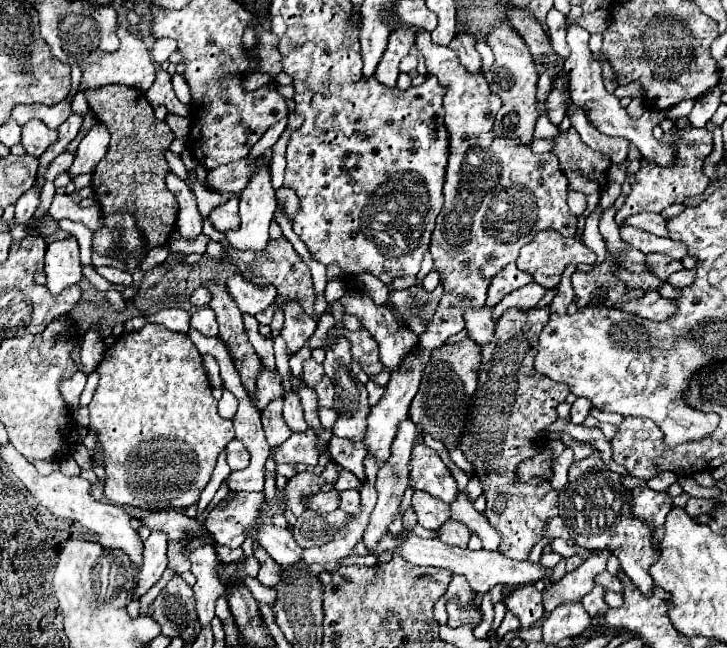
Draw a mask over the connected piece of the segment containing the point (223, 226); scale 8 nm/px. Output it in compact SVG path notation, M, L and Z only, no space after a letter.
M233 198L233 200L229 200L227 204L215 208L215 210L211 212L209 220L211 220L211 222L215 224L215 228L221 230L221 232L235 230L235 228L239 228L239 214L237 214L237 212L239 212L239 200Z

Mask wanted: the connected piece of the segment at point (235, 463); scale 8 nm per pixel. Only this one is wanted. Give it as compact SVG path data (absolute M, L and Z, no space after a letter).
M237 438L227 446L227 464L231 470L243 470L249 464L249 452Z

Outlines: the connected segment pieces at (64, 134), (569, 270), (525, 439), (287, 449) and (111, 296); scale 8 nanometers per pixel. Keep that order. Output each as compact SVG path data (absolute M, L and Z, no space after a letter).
M71 114L61 126L59 126L59 138L57 138L57 142L53 144L53 146L49 146L49 150L39 158L39 172L37 172L37 180L39 178L43 178L43 166L47 164L47 162L51 162L51 158L55 158L59 152L63 152L67 146L69 146L69 142L79 134L79 128L81 128L81 124L83 124L83 118L77 118L77 114Z
M568 266L563 272L559 286L557 286L557 294L550 304L552 312L559 315L567 313L567 307L575 295L570 280L575 270L574 266Z
M545 306L527 312L505 310L495 322L493 340L481 346L479 384L469 408L471 418L459 438L459 448L471 462L473 476L479 478L487 498L485 516L501 532L501 552L515 560L529 558L531 548L543 538L545 522L559 514L559 490L551 486L551 480L543 476L527 482L517 480L519 464L539 454L541 434L559 418L555 406L565 402L569 394L567 386L551 382L533 370L539 334L547 318L549 308Z
M313 432L307 434L291 434L291 438L277 450L273 450L273 458L277 464L281 462L301 462L307 466L317 466L319 450L313 440Z
M107 290L107 292L105 292L105 300L107 300L117 312L123 312L123 310L125 310L125 302L123 302L119 290Z

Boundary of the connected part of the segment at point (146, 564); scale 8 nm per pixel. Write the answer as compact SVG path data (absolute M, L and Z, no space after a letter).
M151 532L151 536L143 544L143 564L137 572L133 600L139 600L163 576L165 568L167 568L167 538L163 538L163 534Z

